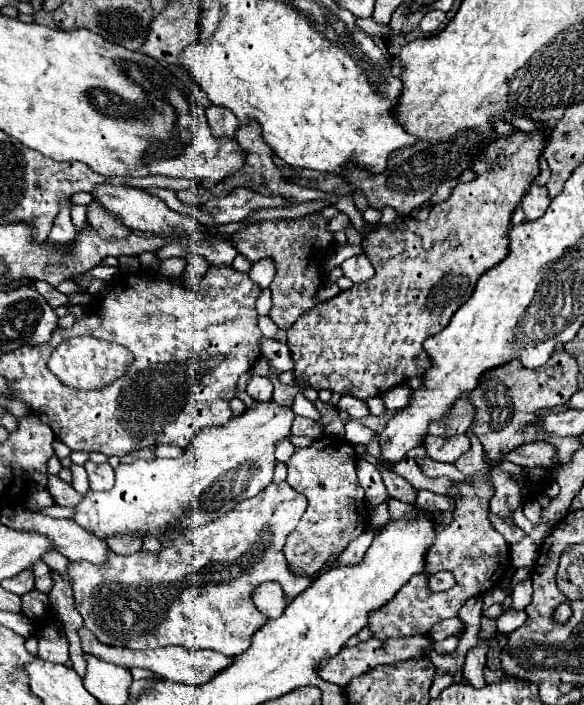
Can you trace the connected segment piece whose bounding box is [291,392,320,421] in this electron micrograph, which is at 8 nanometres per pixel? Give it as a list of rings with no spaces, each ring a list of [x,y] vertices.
[[[298,392],[295,396],[291,409],[294,414],[313,419],[314,421],[317,421],[320,417],[313,403],[307,400],[301,392]]]

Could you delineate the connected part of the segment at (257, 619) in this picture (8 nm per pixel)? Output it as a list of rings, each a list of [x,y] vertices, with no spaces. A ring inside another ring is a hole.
[[[287,481],[269,483],[261,493],[241,501],[231,513],[219,517],[219,521],[191,529],[183,545],[163,545],[159,555],[139,551],[135,555],[121,557],[111,553],[107,567],[97,567],[87,561],[71,563],[69,575],[73,579],[77,611],[81,613],[85,627],[107,645],[131,649],[181,645],[187,649],[213,649],[235,657],[247,649],[251,643],[251,633],[255,633],[255,629],[263,627],[267,621],[267,617],[261,615],[251,601],[251,593],[257,585],[265,581],[279,581],[291,599],[311,584],[306,577],[293,577],[293,573],[285,567],[285,555],[281,553],[285,537],[295,529],[305,509],[307,499]]]

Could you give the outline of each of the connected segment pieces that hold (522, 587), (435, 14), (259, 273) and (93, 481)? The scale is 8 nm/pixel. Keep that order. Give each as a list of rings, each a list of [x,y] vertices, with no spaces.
[[[521,581],[512,590],[512,608],[517,611],[525,611],[525,607],[531,603],[533,587],[531,581]]]
[[[429,11],[429,13],[421,19],[419,27],[421,27],[421,31],[425,31],[425,33],[433,33],[433,31],[437,31],[437,29],[441,27],[443,21],[445,21],[445,13],[443,13],[443,11]]]
[[[265,259],[265,261],[259,261],[259,263],[253,263],[251,265],[251,271],[249,271],[249,277],[261,287],[269,287],[269,283],[273,281],[275,277],[275,263],[273,259]]]
[[[87,461],[85,469],[89,473],[90,488],[94,491],[107,491],[114,486],[115,472],[109,463]]]

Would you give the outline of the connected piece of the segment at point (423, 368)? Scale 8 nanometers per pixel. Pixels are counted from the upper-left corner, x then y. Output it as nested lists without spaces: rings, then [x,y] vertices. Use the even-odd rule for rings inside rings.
[[[517,131],[511,137],[497,137],[473,161],[477,179],[471,183],[457,183],[453,195],[431,207],[425,221],[417,221],[411,215],[399,215],[393,223],[379,223],[373,231],[369,231],[361,247],[373,263],[375,275],[367,283],[357,283],[333,299],[317,303],[311,311],[303,313],[291,329],[287,329],[287,345],[291,349],[297,383],[303,383],[315,391],[329,389],[341,395],[349,393],[357,399],[369,399],[383,395],[391,387],[401,385],[415,375],[427,373],[431,357],[425,353],[423,341],[447,327],[453,313],[471,297],[471,285],[477,283],[479,275],[507,255],[507,229],[511,225],[511,213],[519,205],[523,193],[527,193],[535,173],[539,173],[537,159],[543,149],[545,137],[541,131]]]

